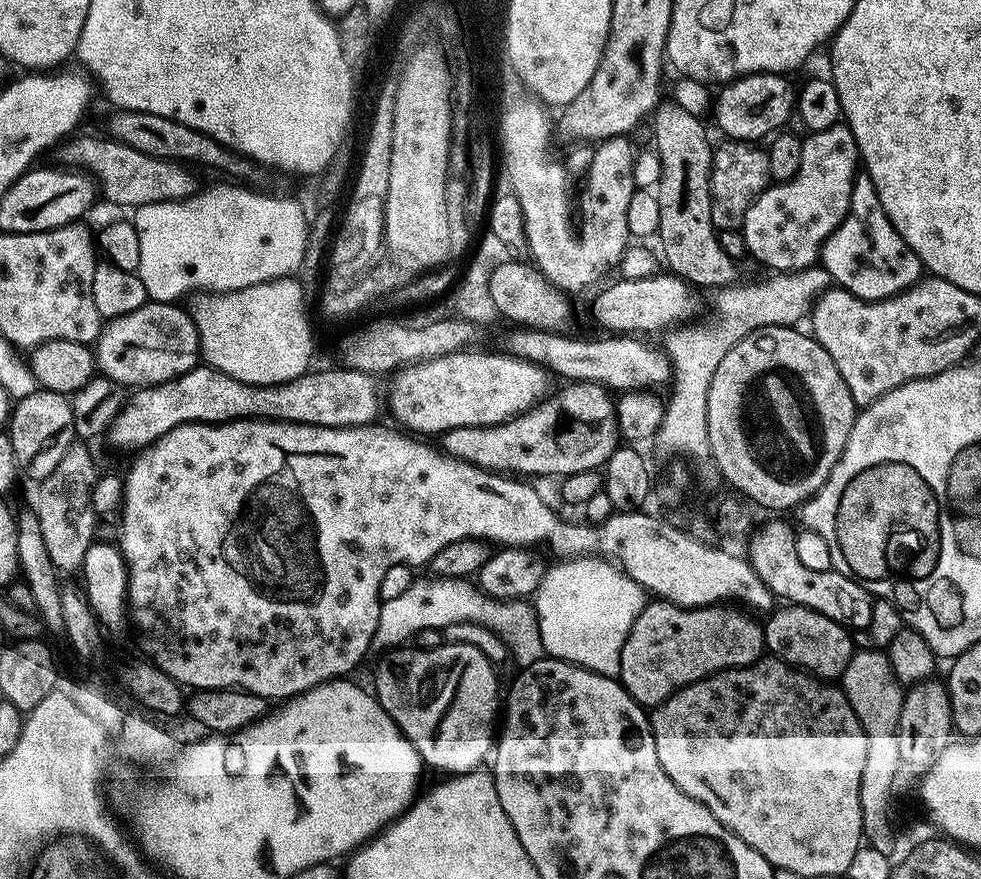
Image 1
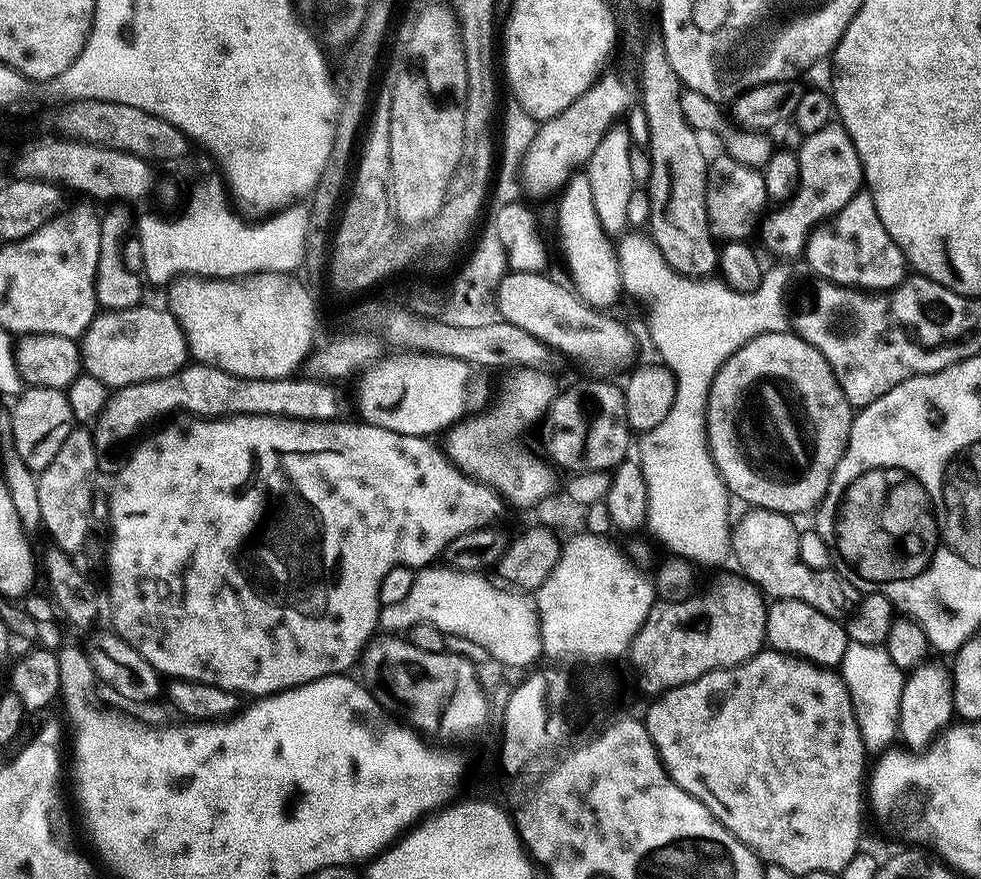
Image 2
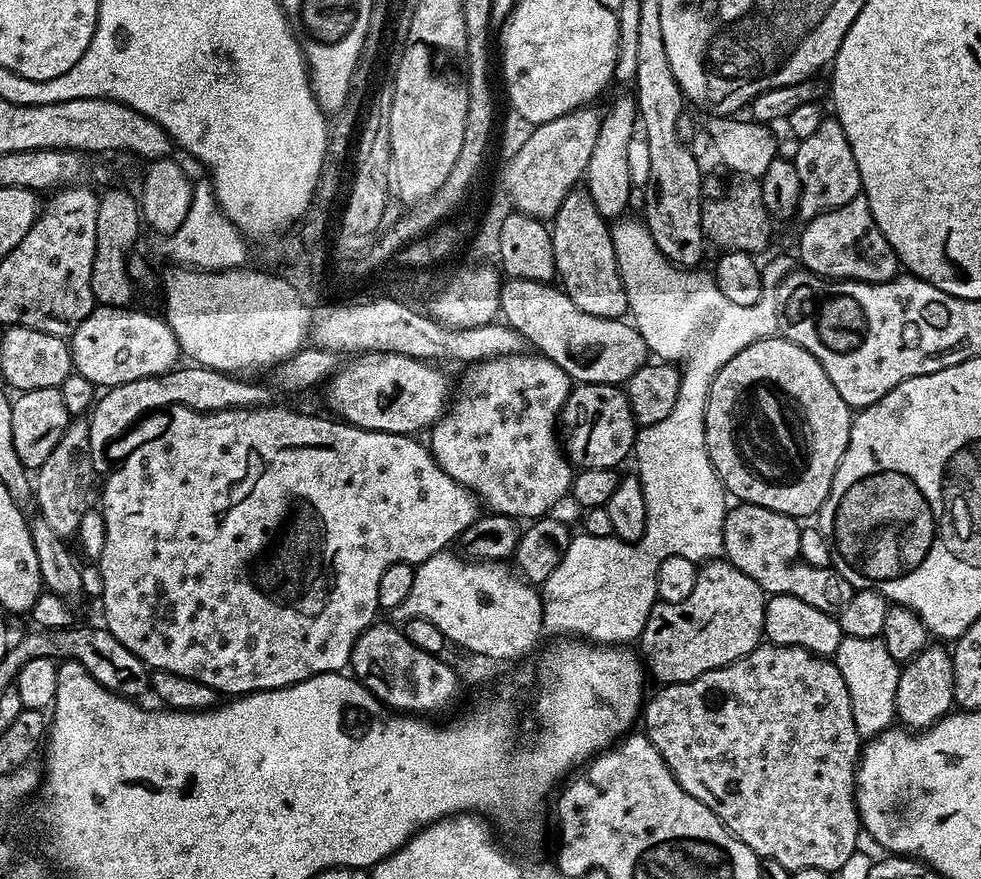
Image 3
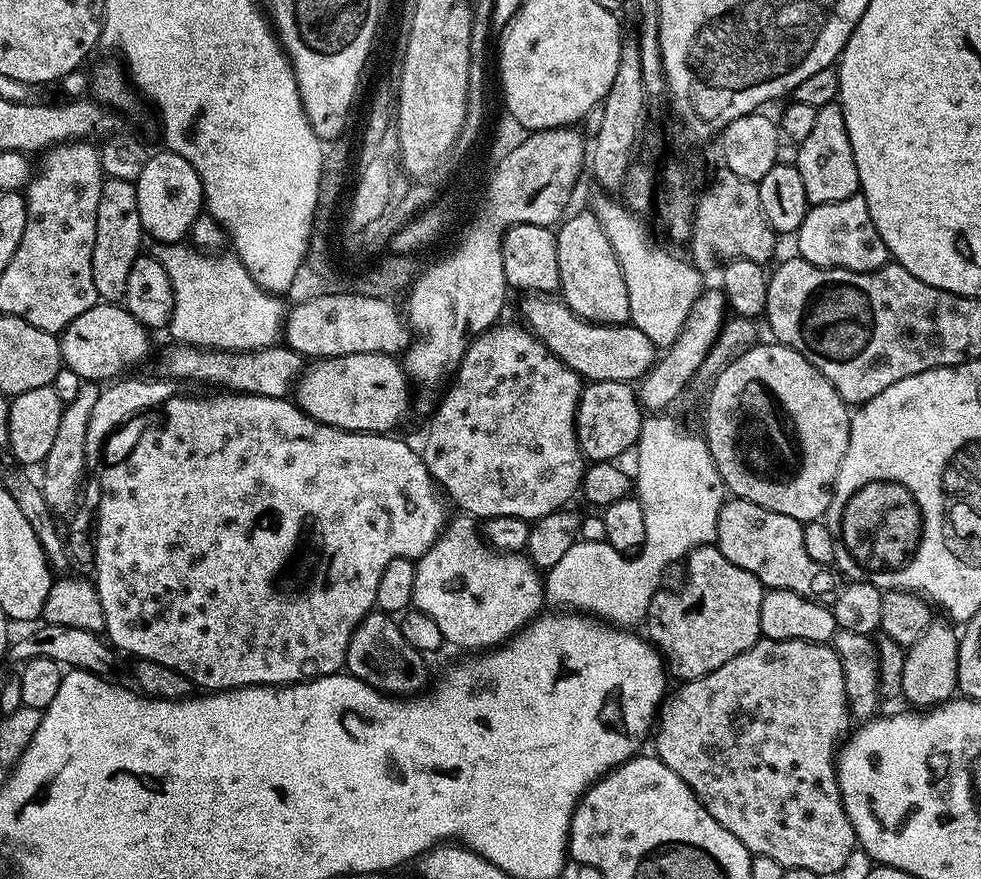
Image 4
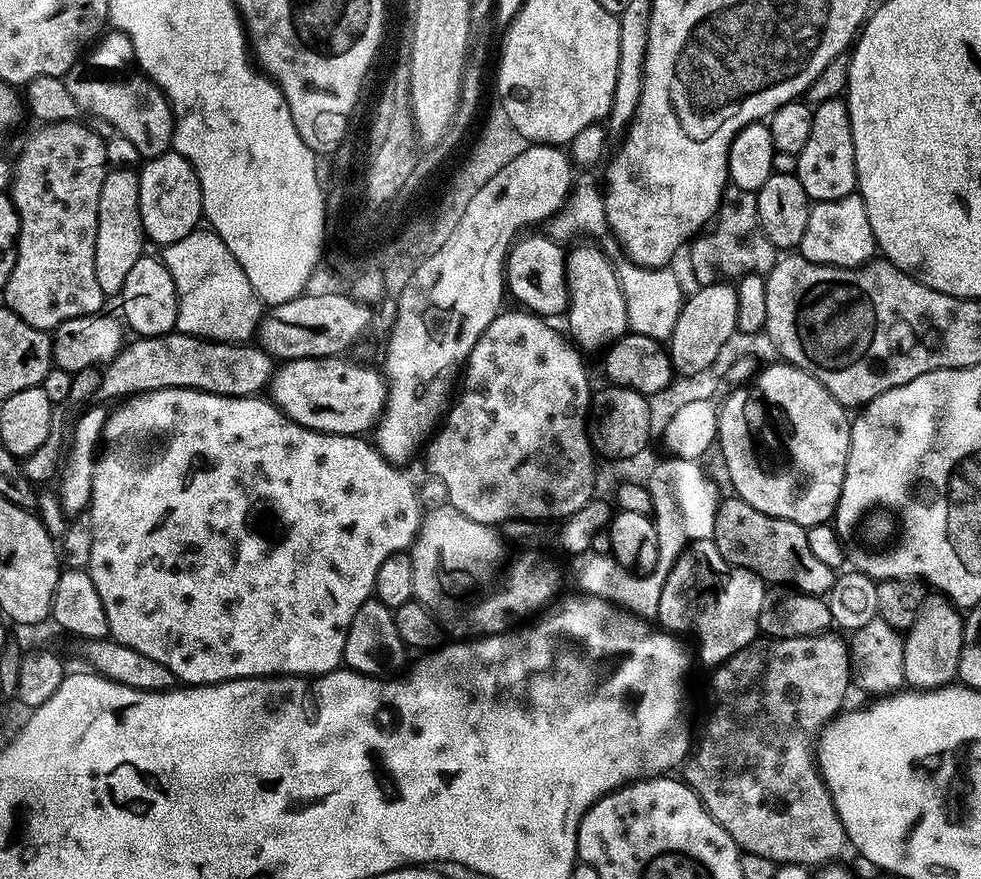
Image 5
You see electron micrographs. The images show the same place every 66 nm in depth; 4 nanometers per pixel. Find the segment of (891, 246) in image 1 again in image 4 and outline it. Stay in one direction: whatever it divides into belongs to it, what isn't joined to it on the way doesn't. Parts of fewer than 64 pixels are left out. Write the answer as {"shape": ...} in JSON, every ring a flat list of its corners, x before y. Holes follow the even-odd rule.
{"shape":[[863,194,842,198,838,202,811,205,802,226,794,233,794,240,796,240,797,250,800,251,797,252,799,259,810,262,819,268,873,272,889,263,890,260,886,242,882,242,882,234,878,234,878,230,874,230,874,222,870,218,870,210,866,206,866,198]]}

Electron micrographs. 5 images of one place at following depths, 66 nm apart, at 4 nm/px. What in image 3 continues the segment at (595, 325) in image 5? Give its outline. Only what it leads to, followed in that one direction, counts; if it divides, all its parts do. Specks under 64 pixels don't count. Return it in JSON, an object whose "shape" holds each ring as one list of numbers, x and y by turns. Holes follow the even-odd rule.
{"shape":[[577,186,564,199,556,215,551,217,552,249,559,287,572,299,574,306,586,314,619,320,628,312,627,294,616,267,618,244,608,224,587,187]]}

